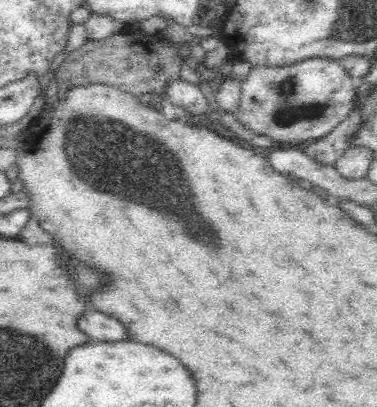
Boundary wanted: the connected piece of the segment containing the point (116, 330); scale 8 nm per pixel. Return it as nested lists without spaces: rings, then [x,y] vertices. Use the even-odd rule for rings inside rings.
[[[88,312],[84,318],[80,318],[80,326],[84,326],[93,342],[132,340],[125,324],[120,324],[116,318],[106,316],[102,312]]]

